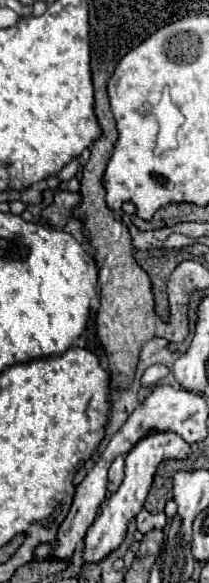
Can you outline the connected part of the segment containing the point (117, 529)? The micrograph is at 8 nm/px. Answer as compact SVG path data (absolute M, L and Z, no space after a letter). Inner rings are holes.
M152 429L144 439L140 439L132 451L126 455L126 475L124 475L124 481L122 485L118 487L118 491L106 501L106 507L102 507L100 515L96 517L96 521L90 525L90 529L86 531L86 561L100 561L104 559L112 549L116 549L124 537L126 537L126 527L128 527L128 521L134 519L140 509L144 507L144 501L146 501L146 495L148 495L148 489L152 485L152 477L156 473L156 467L160 461L164 459L186 459L190 455L190 445L176 433L172 431L158 431L158 429Z

